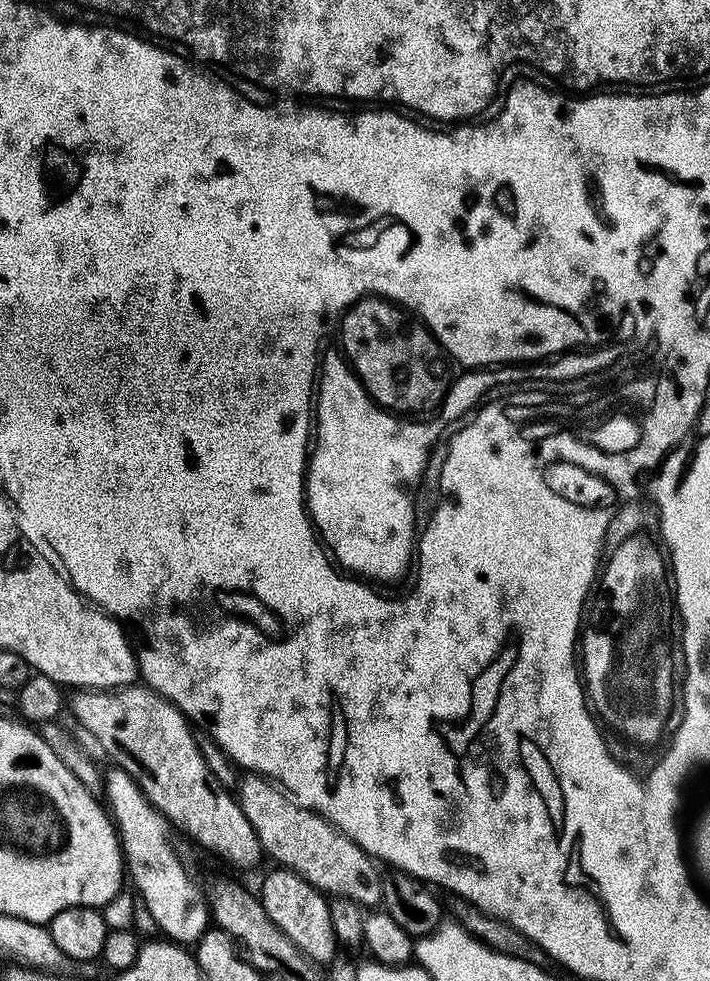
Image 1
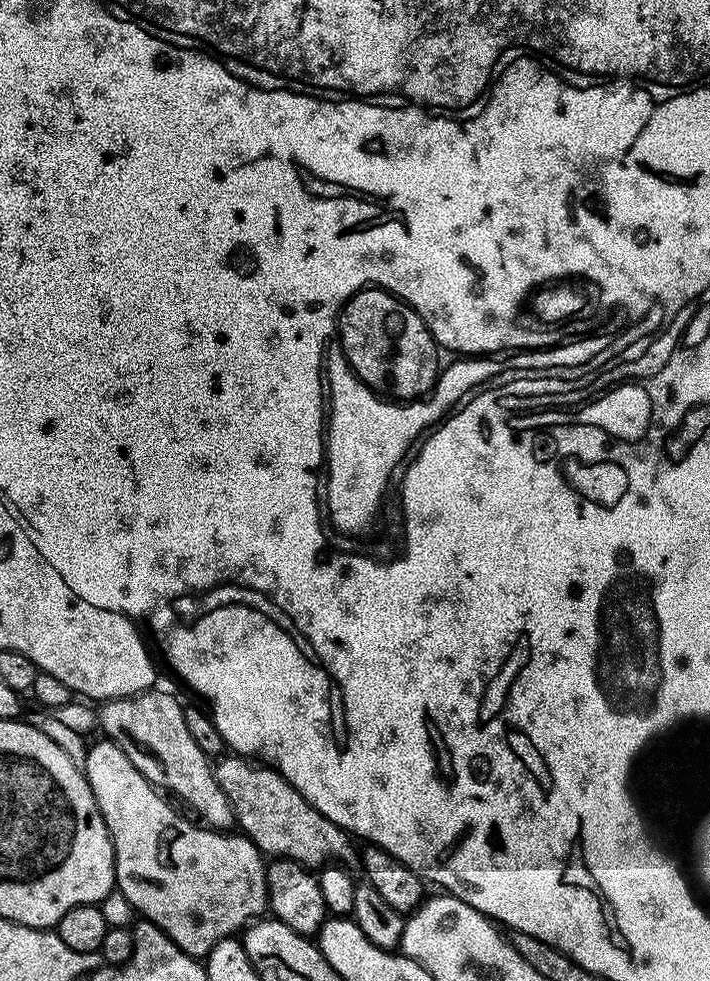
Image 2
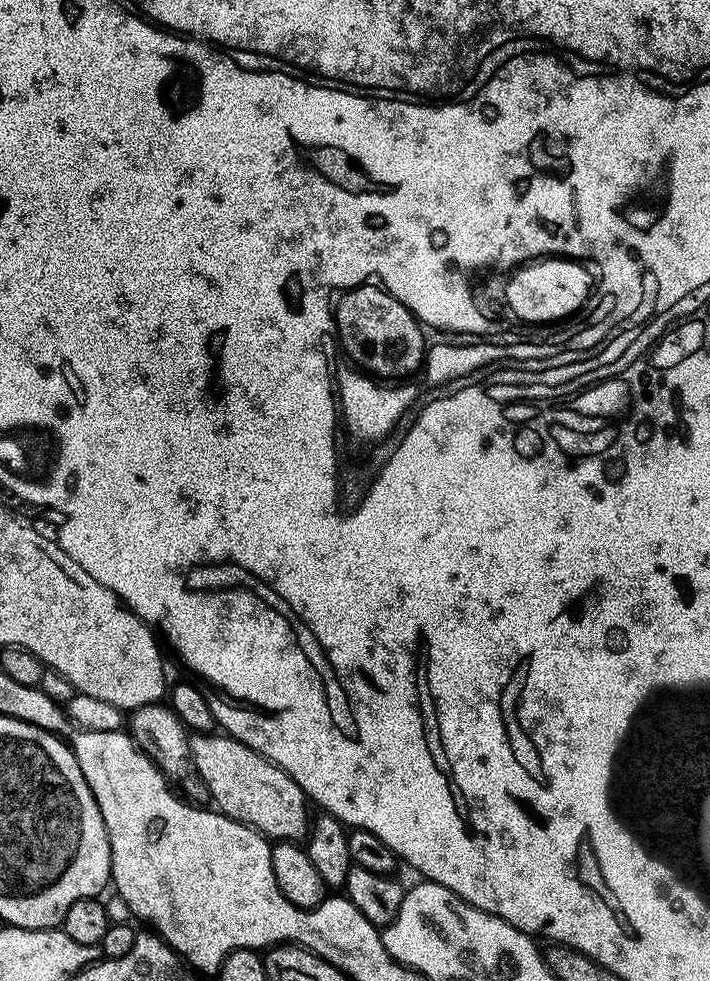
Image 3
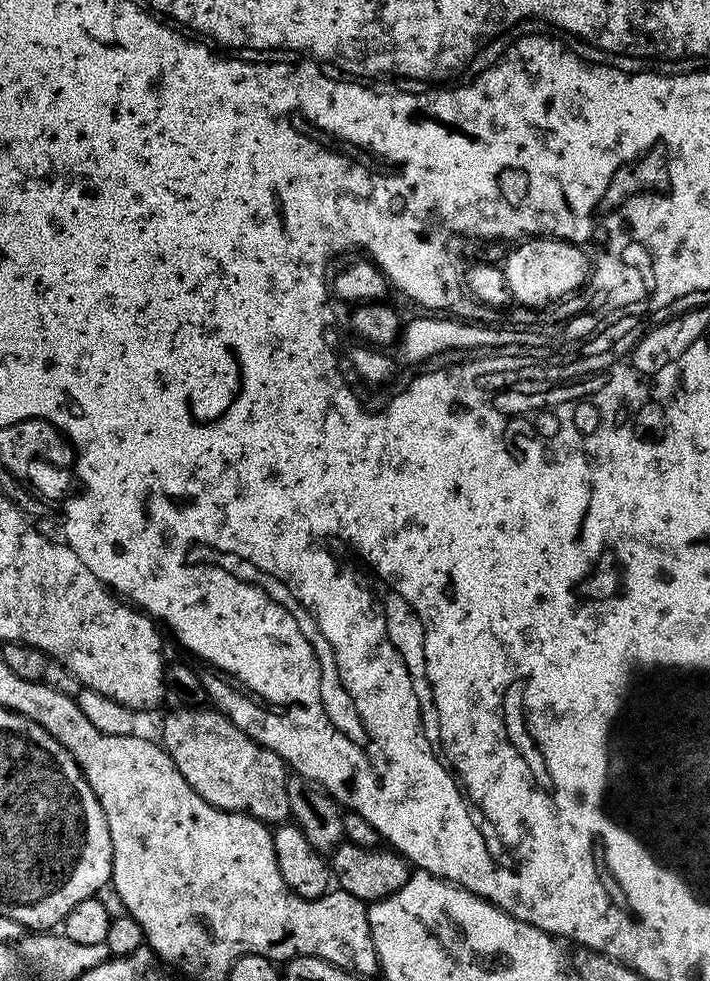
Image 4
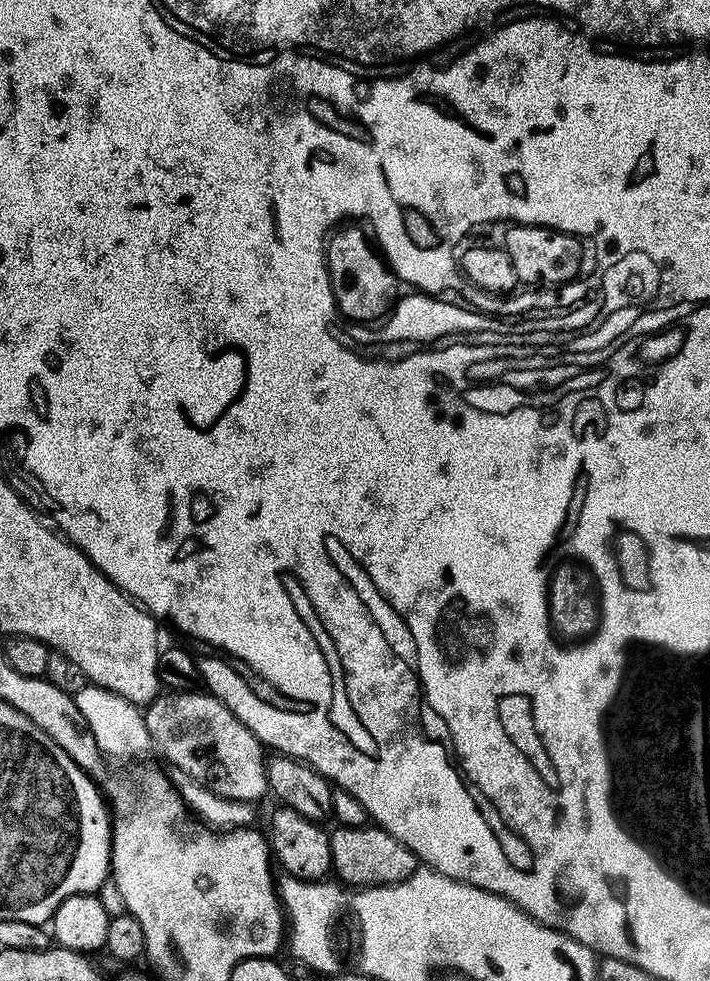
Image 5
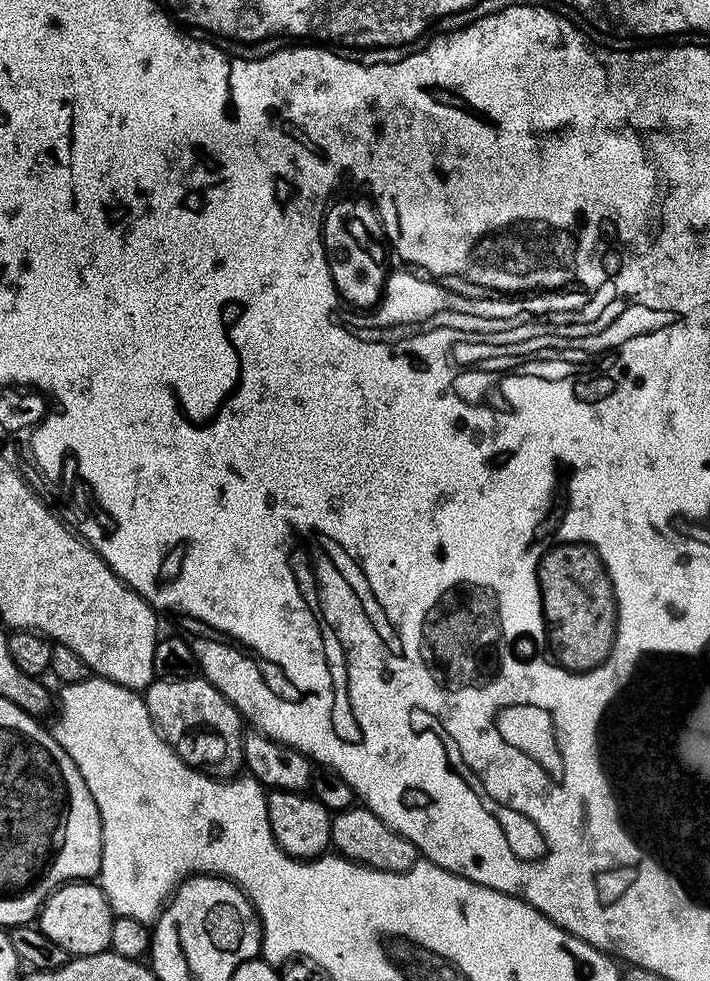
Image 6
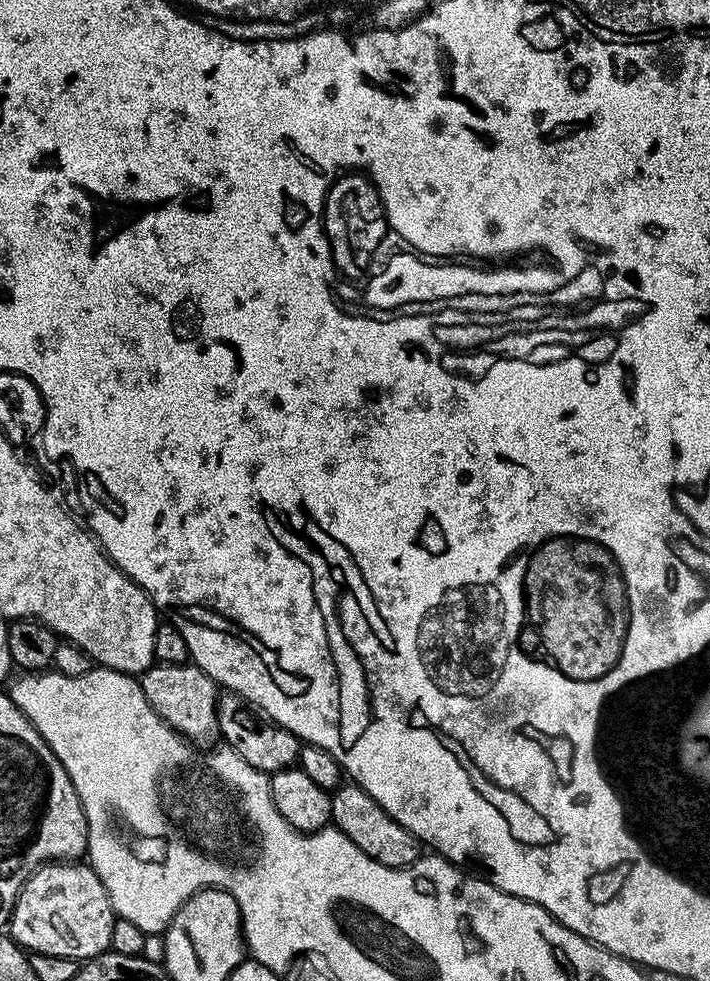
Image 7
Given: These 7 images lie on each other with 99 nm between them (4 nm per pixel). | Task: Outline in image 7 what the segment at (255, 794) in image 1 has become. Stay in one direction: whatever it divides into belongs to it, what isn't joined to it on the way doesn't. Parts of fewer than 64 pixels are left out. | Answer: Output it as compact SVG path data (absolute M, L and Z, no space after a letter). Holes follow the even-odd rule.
M156 664L143 673L139 681L146 702L185 740L197 746L208 746L212 739L220 736L216 717L218 686L195 664Z

